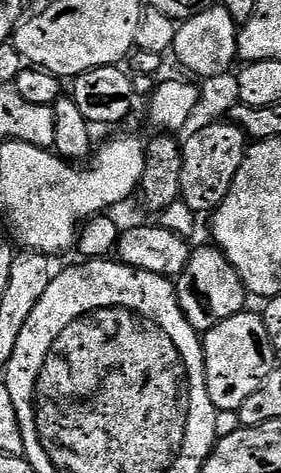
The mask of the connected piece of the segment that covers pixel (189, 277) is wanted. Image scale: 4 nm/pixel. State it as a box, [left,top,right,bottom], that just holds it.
[177,247,249,331]

